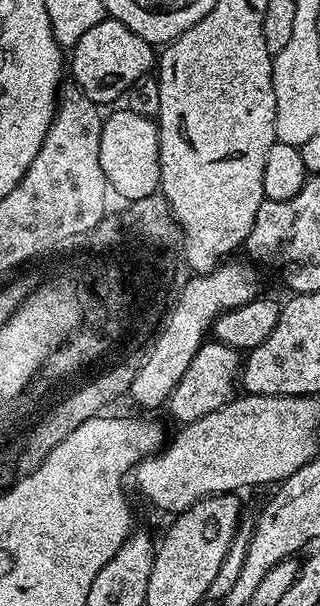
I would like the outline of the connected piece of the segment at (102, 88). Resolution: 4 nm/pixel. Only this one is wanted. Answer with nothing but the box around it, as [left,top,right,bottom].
[68,17,158,106]

